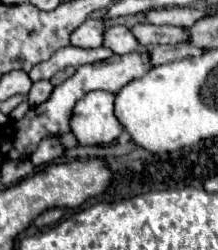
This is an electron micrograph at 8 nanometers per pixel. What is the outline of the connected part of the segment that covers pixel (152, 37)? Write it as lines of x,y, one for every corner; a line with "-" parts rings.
135,24
133,30
135,38
143,48
153,46
153,44
179,44
179,42
189,42
189,32
187,28
177,28
177,26
151,26
151,24

